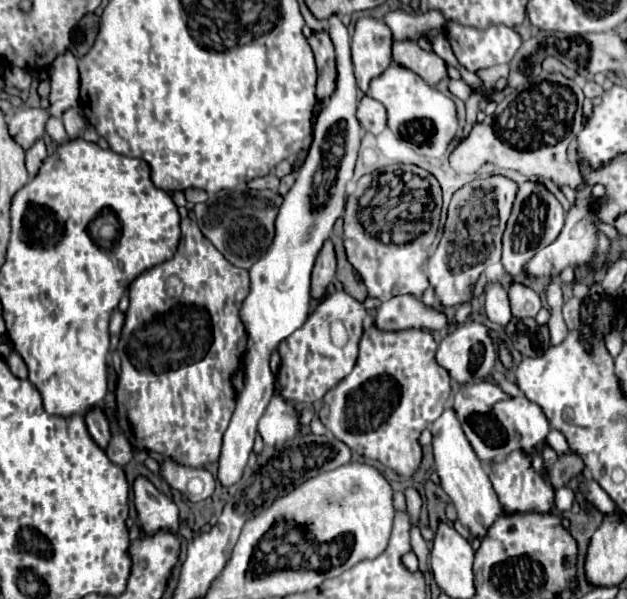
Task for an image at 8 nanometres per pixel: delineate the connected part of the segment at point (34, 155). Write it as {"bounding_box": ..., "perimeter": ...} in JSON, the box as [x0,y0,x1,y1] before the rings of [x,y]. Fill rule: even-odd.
{"bounding_box":[26,140,46,178],"perimeter":[[[38,140],[28,152],[26,152],[26,170],[30,174],[30,178],[34,178],[38,174],[38,168],[40,164],[44,162],[46,158],[46,146],[44,146],[44,140]]]}

